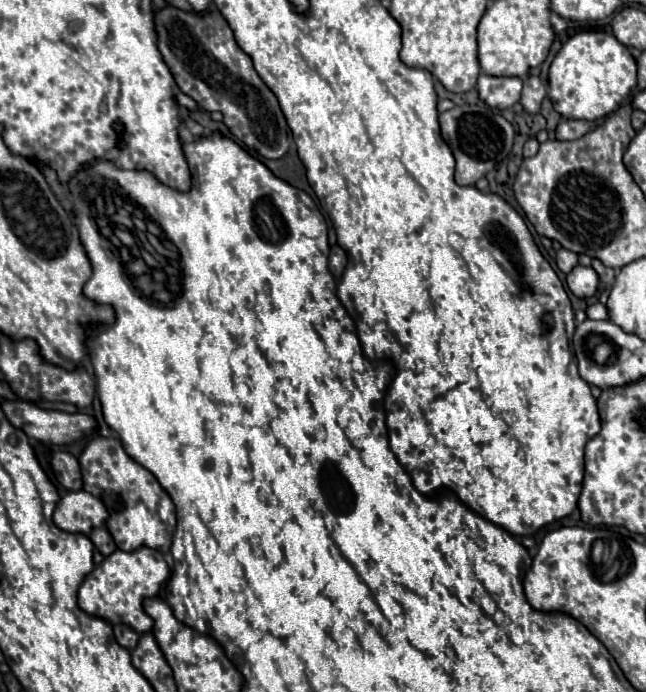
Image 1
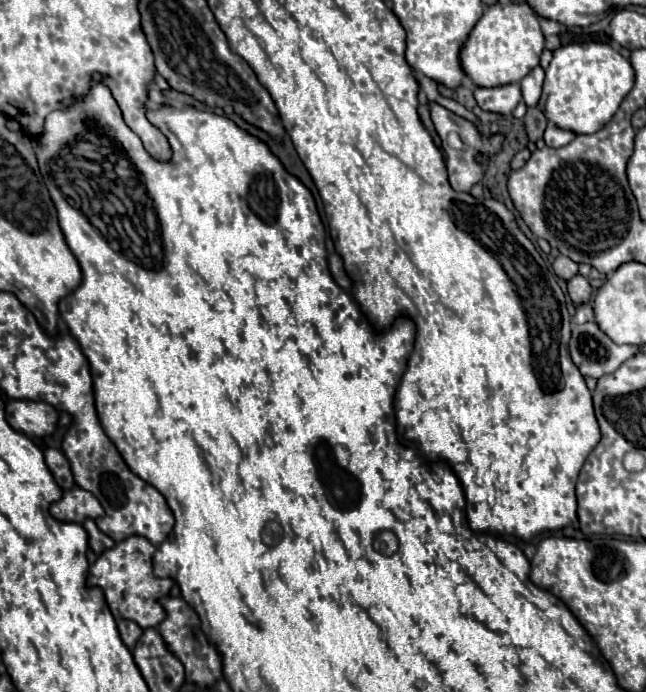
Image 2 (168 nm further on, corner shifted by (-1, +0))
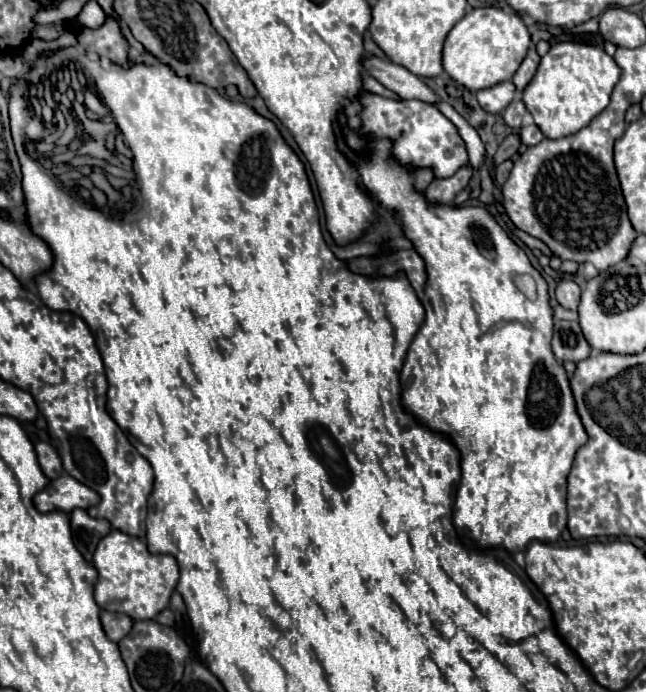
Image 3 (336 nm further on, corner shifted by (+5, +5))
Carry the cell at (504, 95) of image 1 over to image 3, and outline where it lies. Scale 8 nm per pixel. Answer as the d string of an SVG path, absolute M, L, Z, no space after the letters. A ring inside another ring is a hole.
M504 81L504 83L498 83L494 87L480 89L476 93L476 99L478 99L478 103L480 103L480 107L484 111L488 111L488 113L500 113L500 111L506 109L506 105L510 105L514 95L516 95L514 83L512 81Z

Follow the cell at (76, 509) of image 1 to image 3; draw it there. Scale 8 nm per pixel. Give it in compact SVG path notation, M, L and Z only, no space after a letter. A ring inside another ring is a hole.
M62 475L48 483L48 487L34 497L34 505L38 511L64 511L72 513L74 509L90 509L98 505L100 497L86 485L74 481L70 475Z

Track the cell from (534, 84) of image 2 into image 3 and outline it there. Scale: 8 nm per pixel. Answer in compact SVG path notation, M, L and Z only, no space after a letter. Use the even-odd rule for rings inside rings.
M534 45L530 47L530 51L528 51L528 55L526 55L526 59L522 61L522 65L520 65L520 69L514 73L514 77L512 77L512 83L516 85L516 89L522 93L524 89L526 89L526 85L534 79L534 75L536 75L536 69L538 69L538 63L540 63L540 55L536 53L536 49L534 49Z

